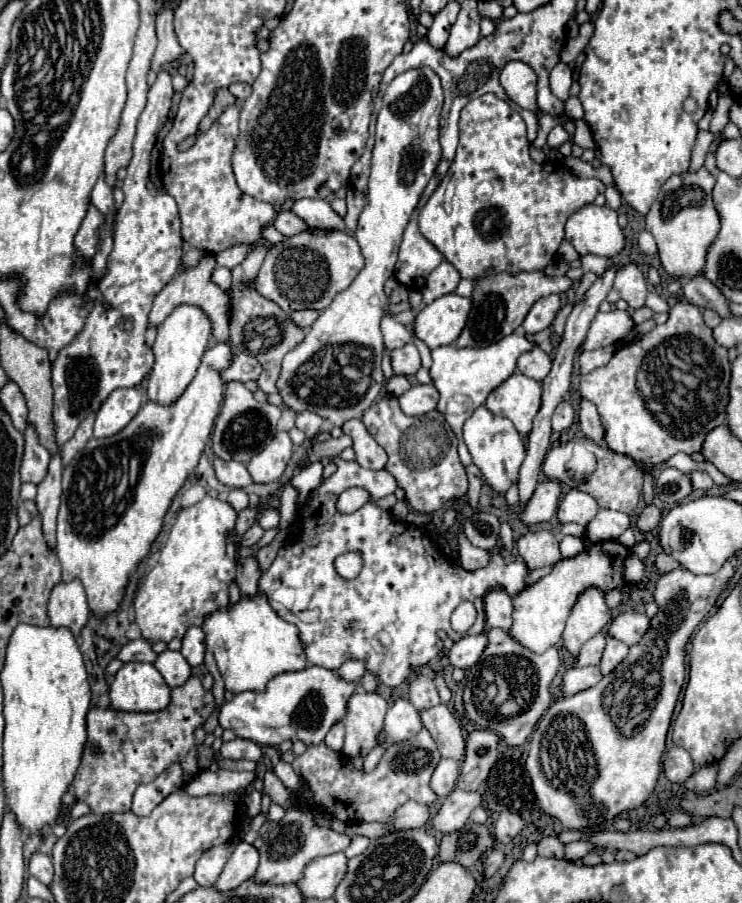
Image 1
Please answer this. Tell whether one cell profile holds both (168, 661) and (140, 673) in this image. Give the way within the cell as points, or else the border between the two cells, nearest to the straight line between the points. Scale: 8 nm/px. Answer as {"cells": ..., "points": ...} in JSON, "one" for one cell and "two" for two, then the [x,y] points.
{"cells":"two","points":[[154,663],[154,667],[161,673],[167,686],[172,689]]}

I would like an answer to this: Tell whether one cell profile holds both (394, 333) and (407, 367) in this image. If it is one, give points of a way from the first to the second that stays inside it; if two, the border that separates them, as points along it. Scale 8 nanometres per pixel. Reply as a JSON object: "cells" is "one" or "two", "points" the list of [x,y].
{"cells":"two","points":[[389,349],[403,347],[405,346],[405,344],[408,344],[412,341]]}

